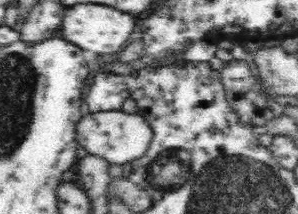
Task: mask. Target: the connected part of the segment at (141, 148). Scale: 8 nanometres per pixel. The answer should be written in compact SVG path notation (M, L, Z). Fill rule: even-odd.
M99 111L98 113L88 113L83 115L78 123L78 146L82 153L94 153L103 159L106 159L115 167L115 171L126 163L134 162L142 158L153 141L153 130L150 123L138 113L123 113L123 111Z

